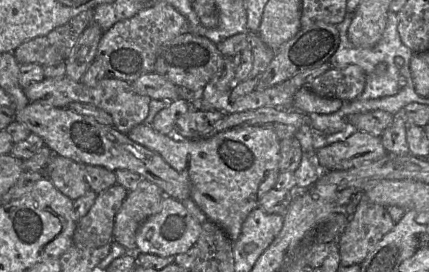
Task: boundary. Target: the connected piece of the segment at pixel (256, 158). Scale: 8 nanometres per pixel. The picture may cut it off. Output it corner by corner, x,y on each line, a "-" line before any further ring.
141,123
133,127
127,136
134,142
159,153
178,172
186,175
191,184
191,198
206,214
208,220
218,224
235,242
249,213
259,207
260,199
272,188
280,173
280,139
271,128
248,125
222,131
207,138
185,139
165,135
151,125

